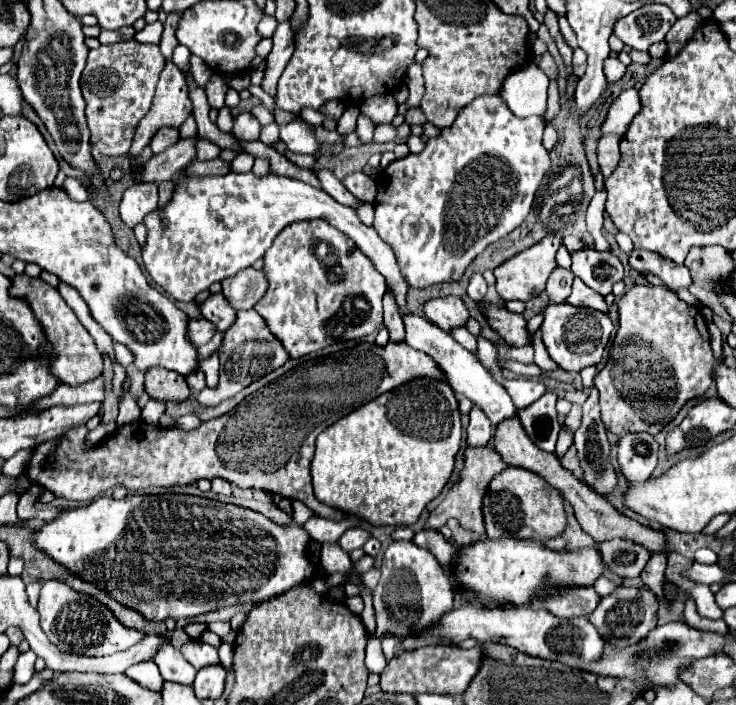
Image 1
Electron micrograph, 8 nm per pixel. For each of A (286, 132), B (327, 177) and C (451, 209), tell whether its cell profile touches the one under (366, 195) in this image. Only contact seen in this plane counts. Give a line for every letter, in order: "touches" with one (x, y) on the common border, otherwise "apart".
A: apart
B: touches (349, 191)
C: touches (376, 188)

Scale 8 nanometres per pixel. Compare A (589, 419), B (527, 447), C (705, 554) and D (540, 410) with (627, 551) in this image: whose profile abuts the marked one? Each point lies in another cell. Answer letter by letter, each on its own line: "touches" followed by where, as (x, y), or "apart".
A: apart
B: touches (627, 539)
C: apart
D: apart

